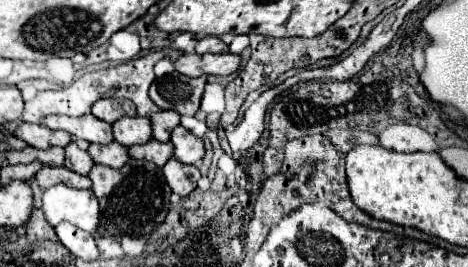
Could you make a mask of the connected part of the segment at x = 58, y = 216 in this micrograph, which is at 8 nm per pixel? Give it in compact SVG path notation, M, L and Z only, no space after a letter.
M54 185L44 191L44 215L50 225L68 221L82 231L94 233L100 225L98 199L88 189L72 189L66 185Z

